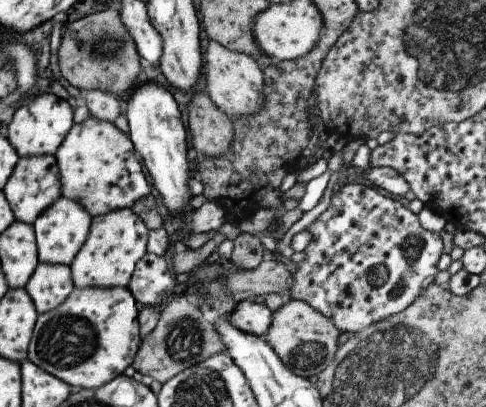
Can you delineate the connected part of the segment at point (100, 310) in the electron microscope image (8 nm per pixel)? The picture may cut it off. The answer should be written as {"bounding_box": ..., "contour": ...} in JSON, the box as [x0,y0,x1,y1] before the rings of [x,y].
{"bounding_box":[27,286,141,389],"contour":[[[73,286],[66,299],[58,307],[37,314],[27,347],[27,359],[42,371],[48,372],[69,386],[96,389],[122,374],[124,369],[133,362],[133,357],[141,342],[137,320],[139,310],[138,303],[127,287],[80,289]]]}

